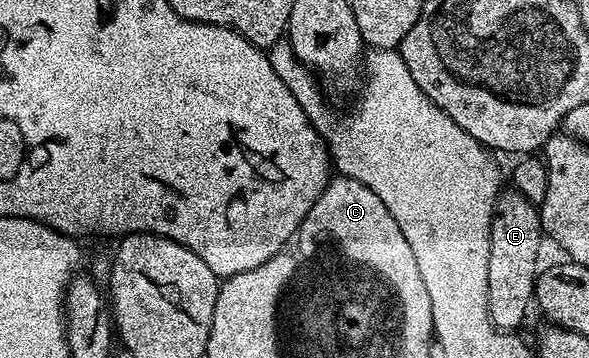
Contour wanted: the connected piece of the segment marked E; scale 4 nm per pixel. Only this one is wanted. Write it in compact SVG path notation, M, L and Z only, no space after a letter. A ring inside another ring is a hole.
M515 191L508 192L502 192L497 198L489 232L491 251L487 259L487 311L496 329L517 331L529 313L529 305L531 309L535 301L533 286L537 284L537 260L541 257L543 230L538 206Z

